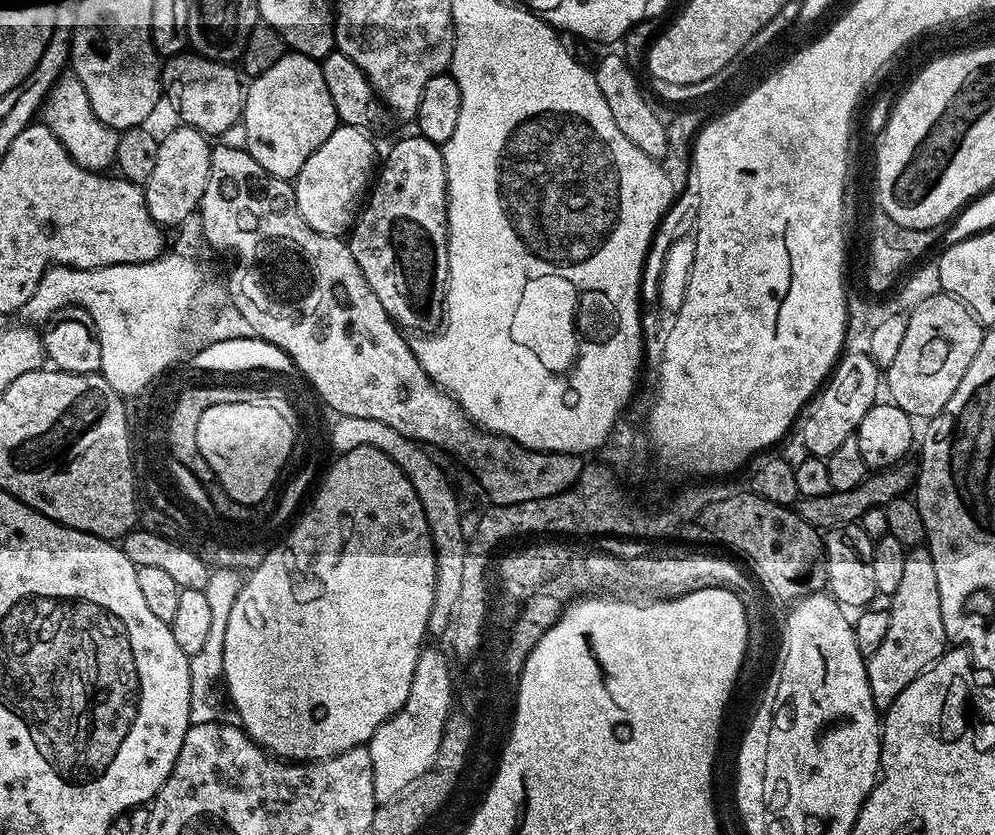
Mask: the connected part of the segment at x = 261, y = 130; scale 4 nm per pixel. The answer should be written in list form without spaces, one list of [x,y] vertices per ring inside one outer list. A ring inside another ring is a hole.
[[[303,54],[289,55],[279,71],[263,85],[265,88],[253,96],[251,93],[244,106],[242,129],[244,128],[244,134],[248,138],[246,150],[258,162],[258,166],[262,166],[262,170],[289,182],[299,177],[308,160],[332,137],[338,127],[334,102],[330,99],[330,90],[326,90],[324,69],[316,63],[315,59]]]

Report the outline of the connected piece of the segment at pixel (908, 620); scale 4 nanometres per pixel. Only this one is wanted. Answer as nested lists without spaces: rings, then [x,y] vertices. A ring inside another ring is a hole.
[[[917,546],[908,553],[906,566],[898,590],[890,597],[887,605],[888,625],[886,638],[878,642],[878,650],[866,657],[868,685],[878,710],[887,710],[935,660],[940,659],[949,647],[946,626],[942,626],[942,601],[938,599],[938,577],[934,574],[934,562],[927,547]]]

